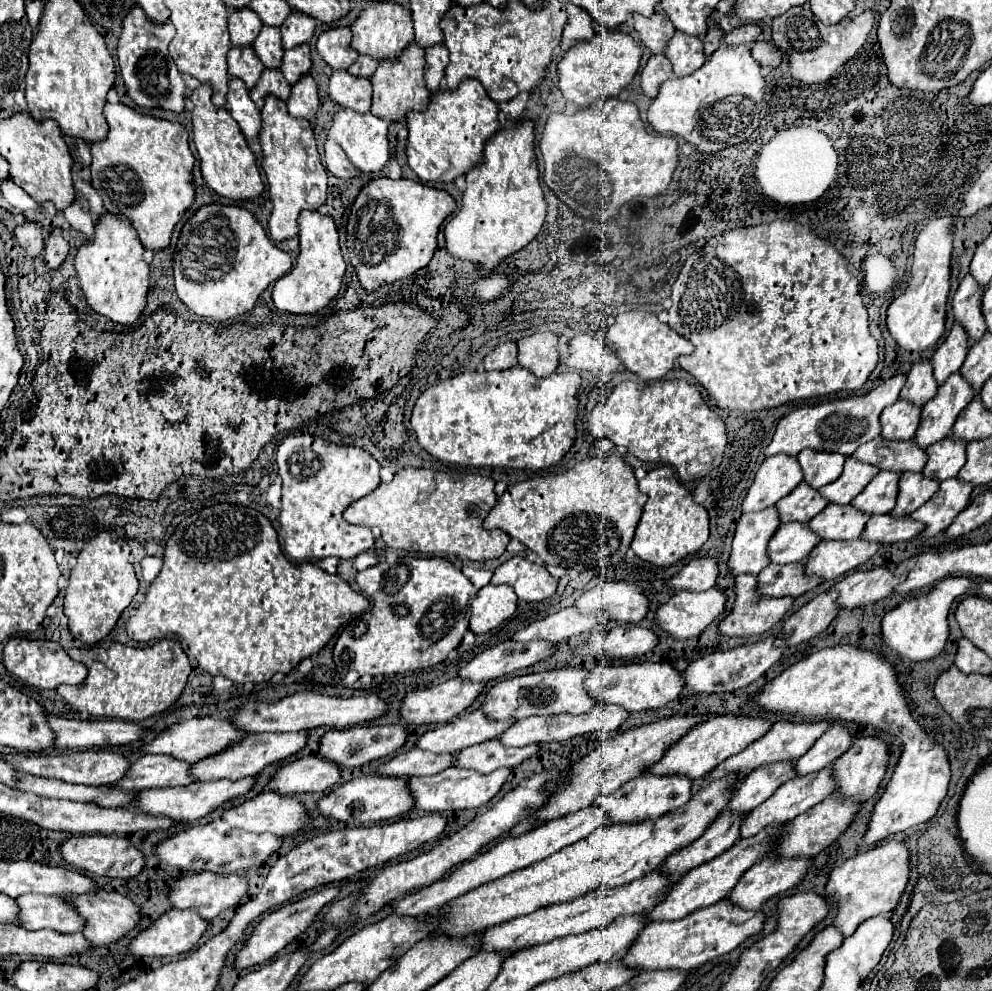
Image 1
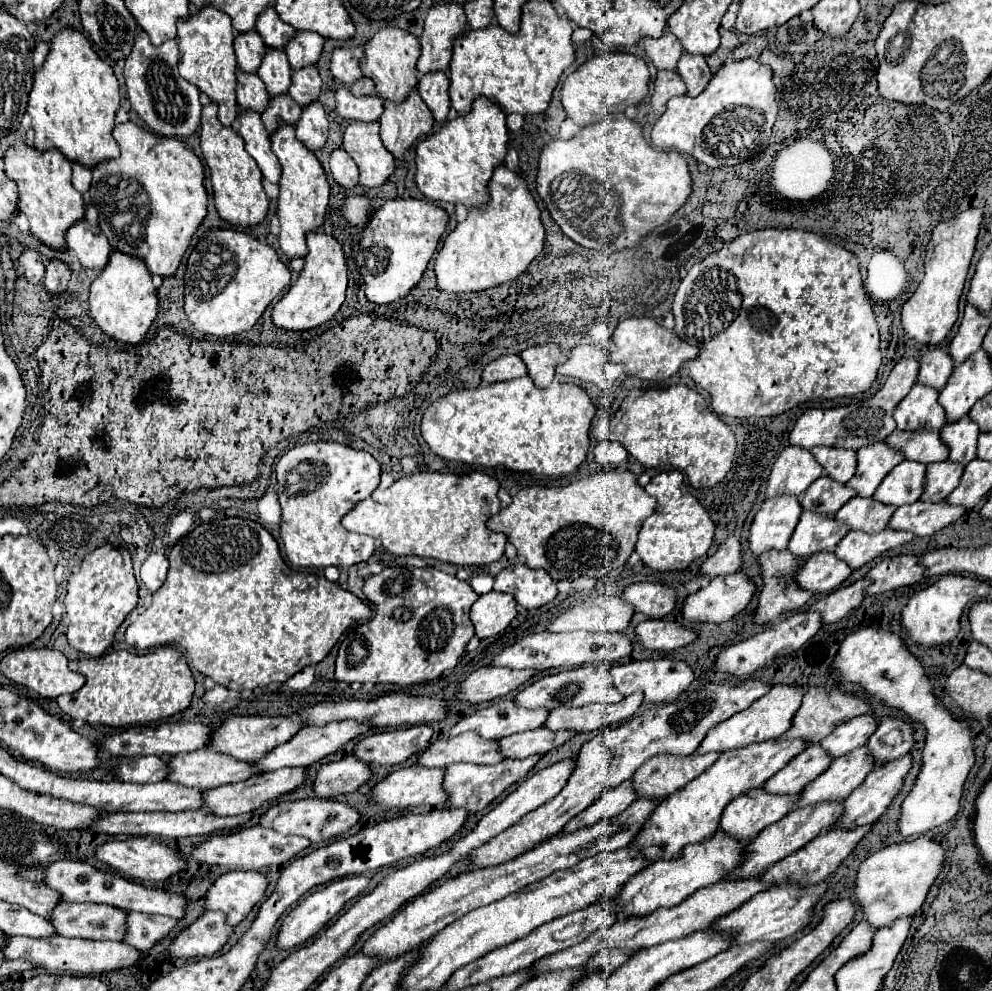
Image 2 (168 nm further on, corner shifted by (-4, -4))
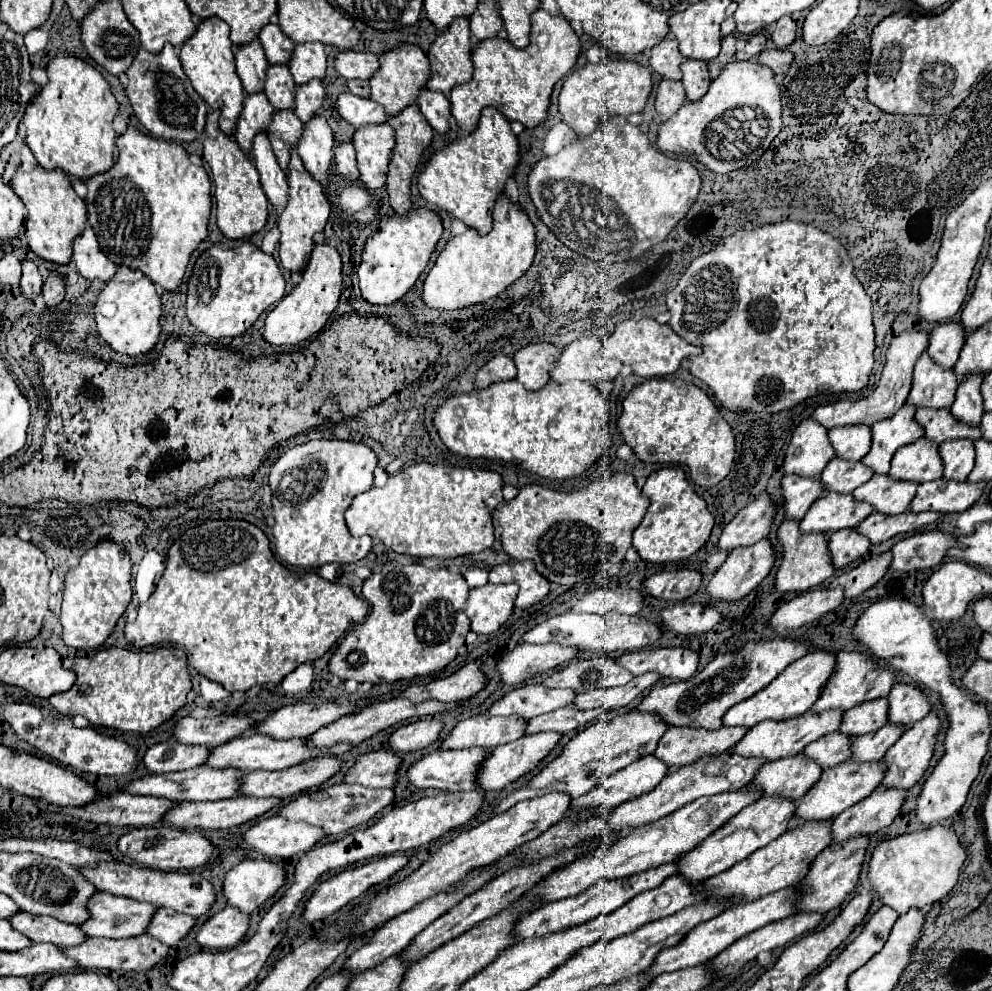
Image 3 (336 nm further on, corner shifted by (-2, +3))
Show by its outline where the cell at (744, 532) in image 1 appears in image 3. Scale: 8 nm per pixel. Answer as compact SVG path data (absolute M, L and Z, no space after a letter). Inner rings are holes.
M784 476L782 478L782 506L786 520L800 520L810 504L822 494L824 486L820 478L800 478Z

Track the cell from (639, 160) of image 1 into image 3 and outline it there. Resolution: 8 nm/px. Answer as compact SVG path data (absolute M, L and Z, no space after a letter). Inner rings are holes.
M610 116L598 124L596 132L578 136L558 154L538 160L528 176L528 184L532 202L538 208L542 222L562 244L594 260L622 262L638 258L644 250L668 236L696 200L700 176L690 162L660 154L646 134L636 124L630 124L628 118Z

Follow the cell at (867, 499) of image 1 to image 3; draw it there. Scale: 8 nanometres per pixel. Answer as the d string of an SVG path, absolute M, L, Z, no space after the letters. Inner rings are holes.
M920 438L910 446L902 446L902 450L898 450L892 458L888 476L894 480L916 484L942 478L942 460L938 454L938 444L934 446L934 442Z

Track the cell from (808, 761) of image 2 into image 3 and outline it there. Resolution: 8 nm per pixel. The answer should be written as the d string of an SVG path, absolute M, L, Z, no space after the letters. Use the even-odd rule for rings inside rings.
M840 732L826 734L802 750L802 756L814 760L822 770L832 768L850 758L850 738Z

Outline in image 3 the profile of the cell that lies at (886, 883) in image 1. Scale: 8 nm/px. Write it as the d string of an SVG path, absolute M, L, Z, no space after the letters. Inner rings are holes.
M930 826L926 830L902 834L880 842L868 864L868 880L882 904L906 914L910 908L924 908L942 900L958 882L966 852L958 836L948 826Z

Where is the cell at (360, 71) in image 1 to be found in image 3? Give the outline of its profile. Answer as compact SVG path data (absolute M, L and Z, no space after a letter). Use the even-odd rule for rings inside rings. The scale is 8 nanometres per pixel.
M348 80L348 90L350 90L352 94L364 96L364 98L368 98L368 96L370 96L368 80Z

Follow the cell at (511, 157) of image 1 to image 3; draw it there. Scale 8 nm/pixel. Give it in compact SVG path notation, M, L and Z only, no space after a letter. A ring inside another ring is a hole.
M500 194L494 208L492 230L488 234L478 234L476 230L466 228L464 234L450 238L424 280L422 300L430 308L456 310L502 293L532 266L536 250L534 234L536 228L526 210L522 210L506 194Z

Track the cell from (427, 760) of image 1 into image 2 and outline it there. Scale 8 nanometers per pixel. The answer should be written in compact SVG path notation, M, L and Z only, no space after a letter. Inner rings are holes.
M466 731L462 735L450 739L438 739L420 755L418 765L424 767L448 767L452 763L484 763L496 765L504 757L500 755L498 741L484 739L474 731Z

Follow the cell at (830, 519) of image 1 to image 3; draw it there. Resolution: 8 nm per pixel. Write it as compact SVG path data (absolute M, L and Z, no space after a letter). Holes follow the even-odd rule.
M872 476L866 484L852 492L854 500L868 502L874 506L876 512L886 516L902 514L916 492L914 482L896 482L894 478L886 476Z

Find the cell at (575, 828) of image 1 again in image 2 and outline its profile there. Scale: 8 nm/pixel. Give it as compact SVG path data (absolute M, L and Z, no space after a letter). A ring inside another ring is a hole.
M628 779L628 781L624 781L624 785L606 789L598 797L598 801L594 801L588 809L584 809L576 817L572 817L568 821L568 825L564 827L564 831L570 833L570 831L576 831L576 829L588 827L596 821L602 821L606 817L616 817L618 813L622 813L634 801L636 801L636 791L632 787L632 779Z

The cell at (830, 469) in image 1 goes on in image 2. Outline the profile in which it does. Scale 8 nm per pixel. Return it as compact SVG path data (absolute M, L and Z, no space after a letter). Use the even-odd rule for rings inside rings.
M816 447L812 449L816 461L824 467L824 475L846 483L856 473L856 451L834 449L834 447Z

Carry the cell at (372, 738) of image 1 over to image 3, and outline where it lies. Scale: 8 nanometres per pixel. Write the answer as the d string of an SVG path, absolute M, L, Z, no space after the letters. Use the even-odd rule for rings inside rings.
M416 720L402 724L388 736L388 746L392 752L414 752L430 746L438 740L442 724L438 720Z

